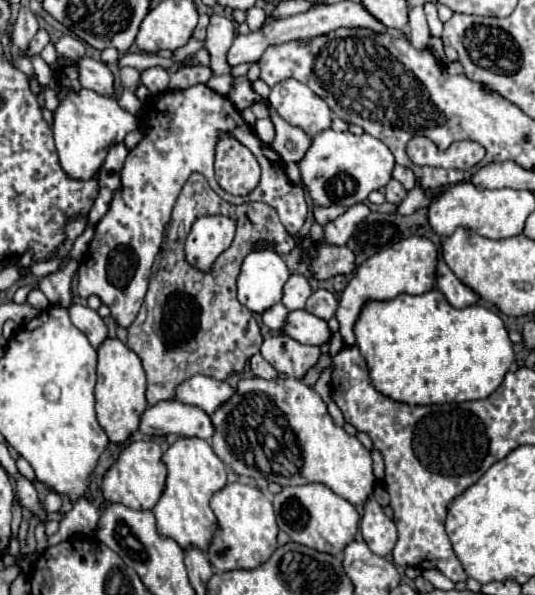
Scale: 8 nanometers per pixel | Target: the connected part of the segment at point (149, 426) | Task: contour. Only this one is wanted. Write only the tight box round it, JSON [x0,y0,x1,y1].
[140,400,214,440]

